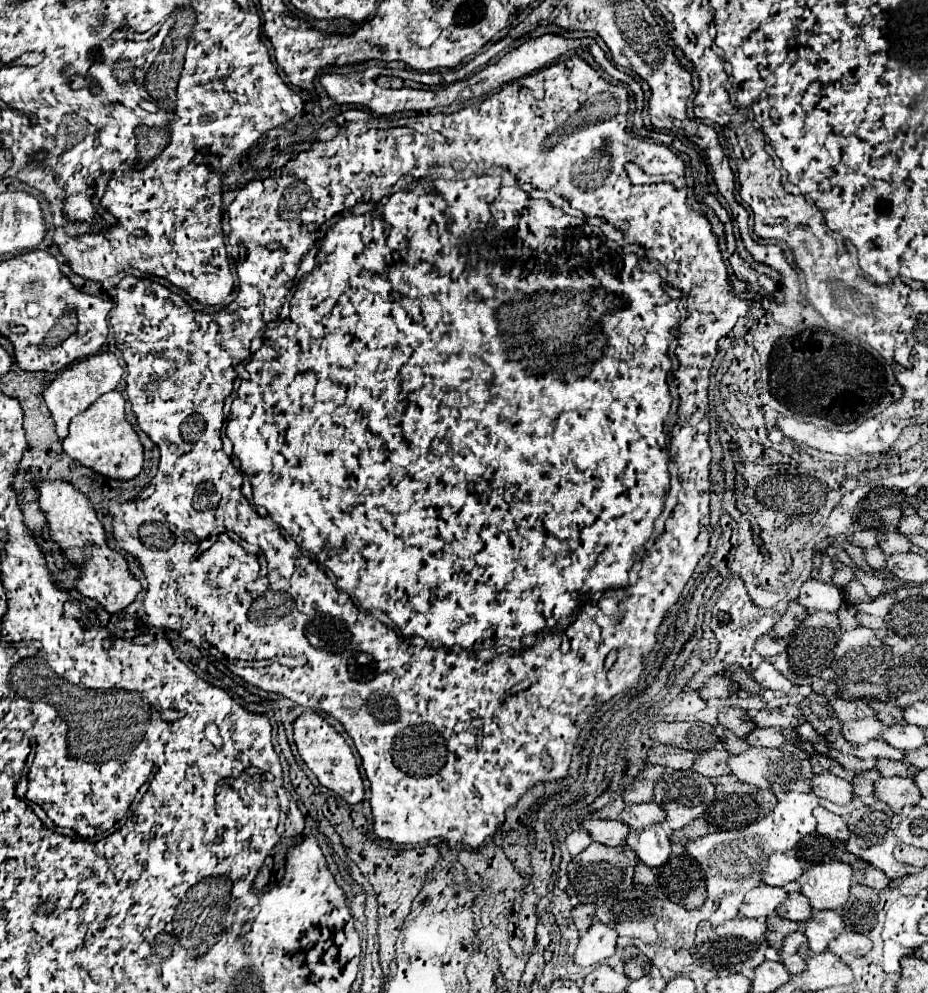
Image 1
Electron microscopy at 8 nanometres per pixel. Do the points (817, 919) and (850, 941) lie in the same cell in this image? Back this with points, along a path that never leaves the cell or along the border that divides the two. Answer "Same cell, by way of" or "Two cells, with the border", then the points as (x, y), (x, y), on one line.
Two cells, with the border (827, 948), (828, 945), (833, 940), (835, 940), (835, 938), (838, 938), (840, 935), (842, 935), (844, 931), (848, 929)

